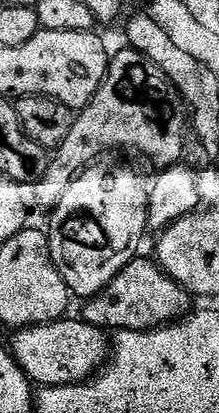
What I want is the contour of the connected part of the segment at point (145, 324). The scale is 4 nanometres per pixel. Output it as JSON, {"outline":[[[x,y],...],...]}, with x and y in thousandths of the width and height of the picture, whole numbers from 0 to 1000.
{"outline":[[[621,622],[498,680],[498,690],[461,709],[420,714],[374,736],[370,770],[384,782],[553,801],[685,801],[717,792],[758,792],[804,780],[877,751],[877,717],[808,680],[790,680],[726,644],[703,625]]]}

